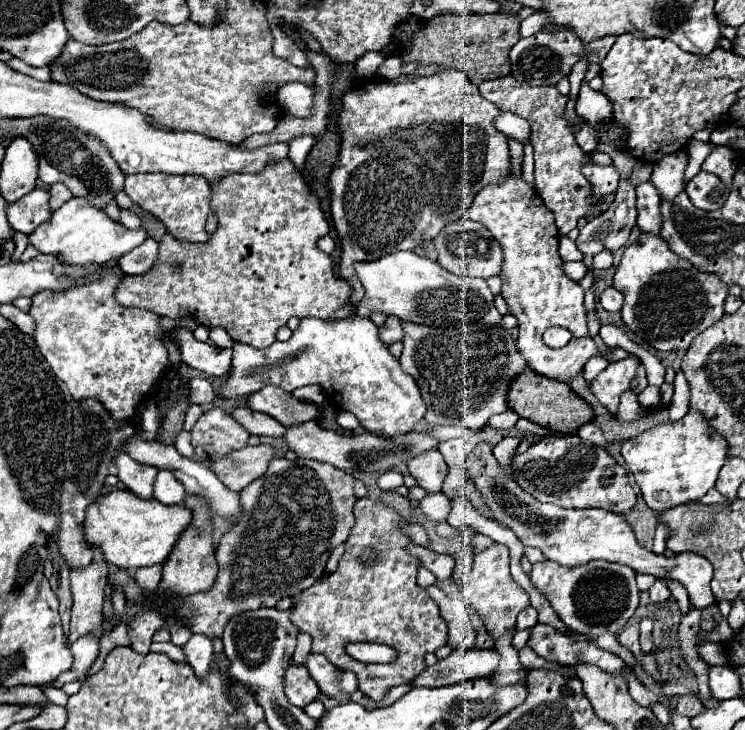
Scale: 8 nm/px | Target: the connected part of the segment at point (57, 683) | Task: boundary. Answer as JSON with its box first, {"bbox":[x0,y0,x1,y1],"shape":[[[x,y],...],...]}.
{"bbox":[51,634,99,688],"shape":[[[93,634],[81,636],[75,644],[71,644],[71,654],[73,654],[73,666],[67,672],[63,672],[61,676],[57,676],[57,680],[53,680],[51,686],[61,688],[67,682],[83,680],[87,670],[91,668],[93,660],[99,654],[99,638],[95,638]]]}

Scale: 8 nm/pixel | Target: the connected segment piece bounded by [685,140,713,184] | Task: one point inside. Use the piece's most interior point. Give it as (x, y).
(698, 151)

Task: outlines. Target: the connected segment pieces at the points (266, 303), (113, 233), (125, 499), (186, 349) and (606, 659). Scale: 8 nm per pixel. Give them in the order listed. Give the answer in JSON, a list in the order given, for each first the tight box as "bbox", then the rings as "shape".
[{"bbox":[115,158,351,348],"shape":[[[287,158],[257,174],[233,174],[211,186],[211,208],[217,212],[219,228],[205,244],[189,244],[165,234],[159,244],[159,262],[143,276],[125,276],[115,296],[125,306],[151,310],[159,316],[179,318],[185,310],[207,328],[221,326],[235,342],[267,348],[289,318],[347,318],[351,286],[335,276],[333,260],[317,248],[317,238],[329,232],[319,198],[311,194],[303,174]]]},{"bbox":[29,198,147,264],"shape":[[[71,198],[59,210],[51,214],[47,224],[41,224],[29,234],[29,244],[33,244],[41,254],[53,254],[65,264],[109,264],[129,250],[137,248],[147,238],[147,230],[129,230],[123,224],[113,222],[103,210],[93,208],[83,198]]]},{"bbox":[85,490,191,570],"shape":[[[111,490],[87,506],[85,542],[99,548],[107,564],[123,570],[161,564],[167,560],[181,532],[191,524],[191,510],[185,506],[163,506],[161,502],[137,498],[129,490]]]},{"bbox":[169,328,231,378],"shape":[[[171,328],[169,330],[171,340],[179,346],[181,362],[187,366],[201,370],[207,376],[215,378],[227,378],[231,370],[231,348],[215,348],[211,344],[203,344],[195,340],[193,332],[187,328]]]},{"bbox":[527,622,623,674],"shape":[[[537,622],[531,628],[531,636],[527,646],[531,646],[539,656],[549,662],[557,662],[563,666],[575,666],[577,662],[587,662],[603,668],[605,672],[621,674],[623,660],[595,644],[589,642],[571,642],[571,638],[563,636],[549,624]]]}]

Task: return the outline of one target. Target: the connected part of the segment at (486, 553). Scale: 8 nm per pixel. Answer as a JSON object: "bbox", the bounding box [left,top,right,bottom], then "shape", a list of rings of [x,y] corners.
{"bbox":[459,544,529,640],"shape":[[[493,544],[481,552],[475,554],[473,558],[473,572],[469,582],[459,586],[461,592],[467,590],[467,600],[473,606],[473,610],[481,616],[483,626],[487,634],[497,640],[511,632],[517,622],[517,614],[529,606],[529,596],[527,592],[511,578],[509,572],[509,550],[505,544]]]}

